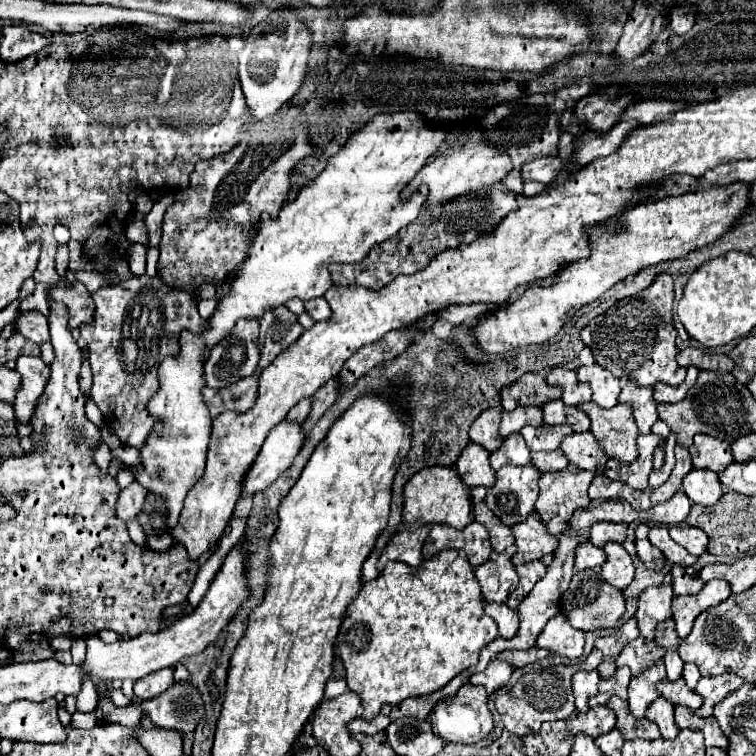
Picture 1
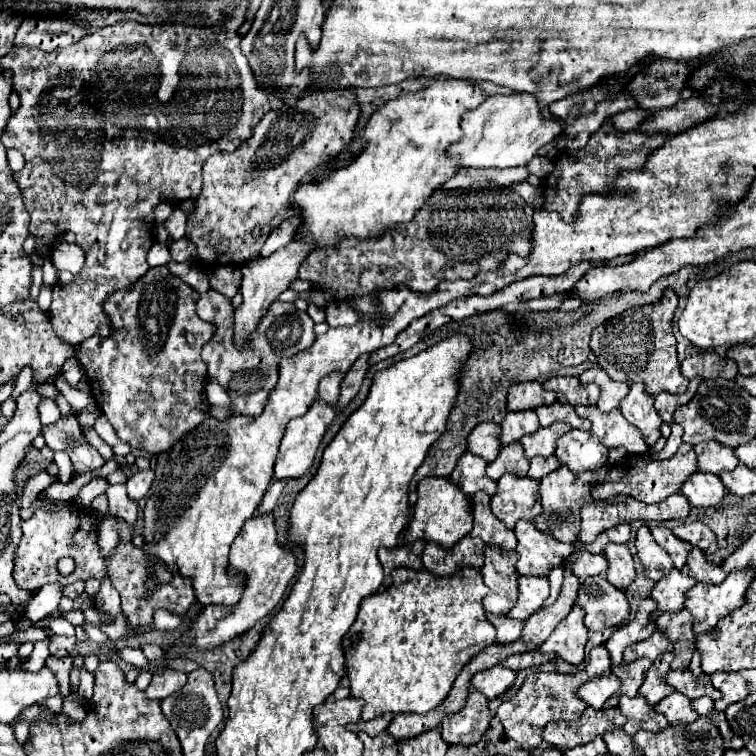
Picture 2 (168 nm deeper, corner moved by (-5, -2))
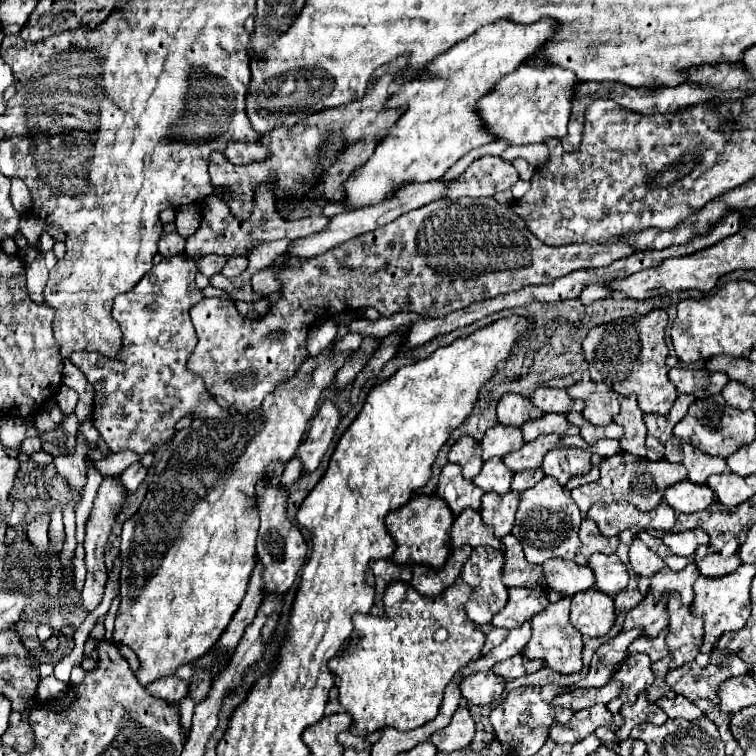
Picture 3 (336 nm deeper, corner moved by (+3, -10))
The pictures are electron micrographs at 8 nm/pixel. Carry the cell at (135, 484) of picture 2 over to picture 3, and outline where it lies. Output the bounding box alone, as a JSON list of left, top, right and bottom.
[120,463,146,493]

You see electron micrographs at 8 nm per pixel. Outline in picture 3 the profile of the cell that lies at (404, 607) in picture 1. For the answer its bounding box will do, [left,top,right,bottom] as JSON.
[330,581,484,737]

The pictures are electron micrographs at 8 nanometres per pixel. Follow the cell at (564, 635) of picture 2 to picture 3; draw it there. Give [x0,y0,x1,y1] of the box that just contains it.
[524,597,582,673]

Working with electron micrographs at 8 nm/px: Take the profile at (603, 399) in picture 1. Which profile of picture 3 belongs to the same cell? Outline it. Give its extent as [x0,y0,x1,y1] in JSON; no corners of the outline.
[568,379,622,425]

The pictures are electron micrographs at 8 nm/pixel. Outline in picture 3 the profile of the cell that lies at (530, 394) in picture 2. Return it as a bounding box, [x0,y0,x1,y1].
[498,393,542,427]

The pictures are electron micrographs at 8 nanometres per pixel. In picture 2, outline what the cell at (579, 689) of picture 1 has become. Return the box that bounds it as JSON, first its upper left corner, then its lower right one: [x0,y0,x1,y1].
[576,675,620,709]

